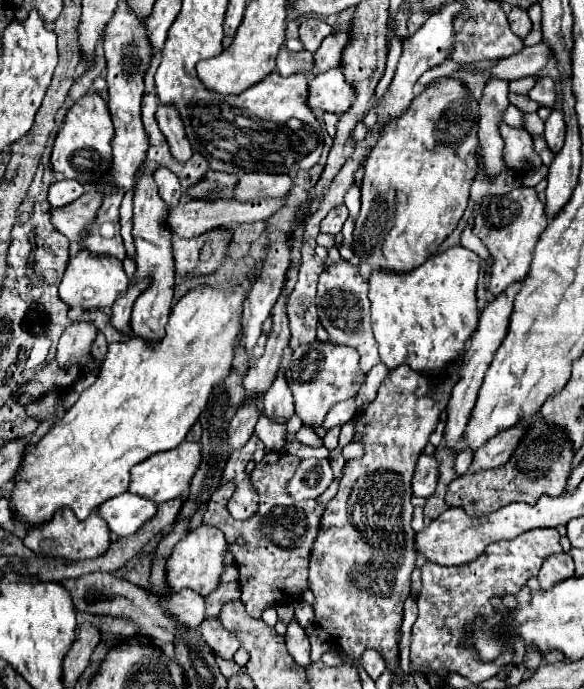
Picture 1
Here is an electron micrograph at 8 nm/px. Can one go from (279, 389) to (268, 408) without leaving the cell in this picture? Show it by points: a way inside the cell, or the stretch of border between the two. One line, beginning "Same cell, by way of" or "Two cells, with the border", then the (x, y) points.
Same cell, by way of (272, 399)

